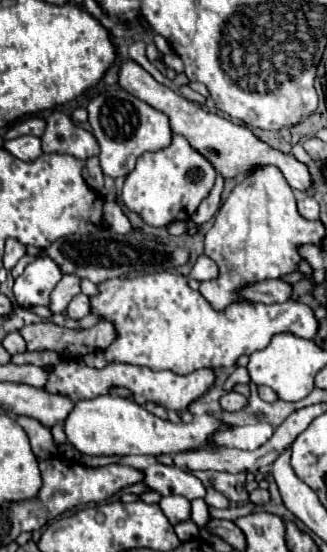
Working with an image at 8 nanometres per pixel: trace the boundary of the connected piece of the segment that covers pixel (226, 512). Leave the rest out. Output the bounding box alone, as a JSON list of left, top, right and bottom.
[209,502,255,521]

